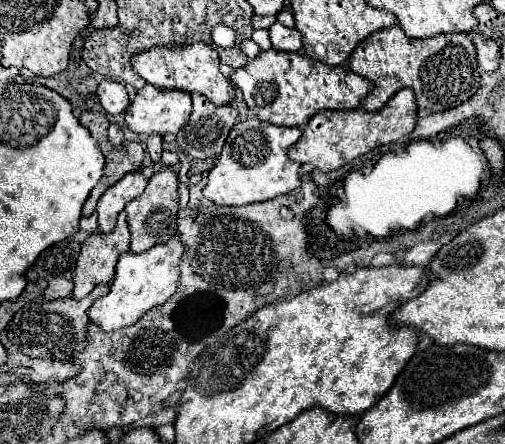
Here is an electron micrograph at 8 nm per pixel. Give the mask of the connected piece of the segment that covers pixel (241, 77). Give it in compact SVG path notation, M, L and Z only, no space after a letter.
M274 49L262 51L248 61L246 67L236 69L230 81L242 91L248 109L254 111L260 121L288 127L306 125L308 119L322 109L356 109L370 89L370 81L346 65L334 67L302 53L282 53Z

